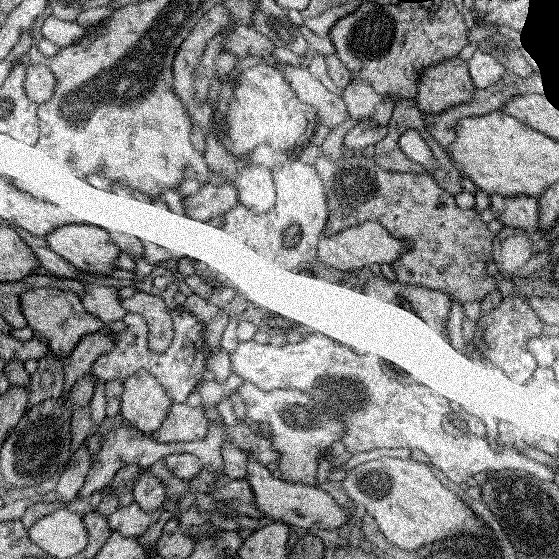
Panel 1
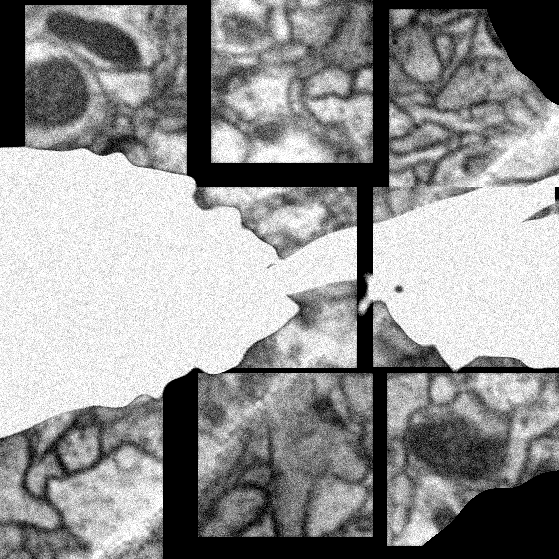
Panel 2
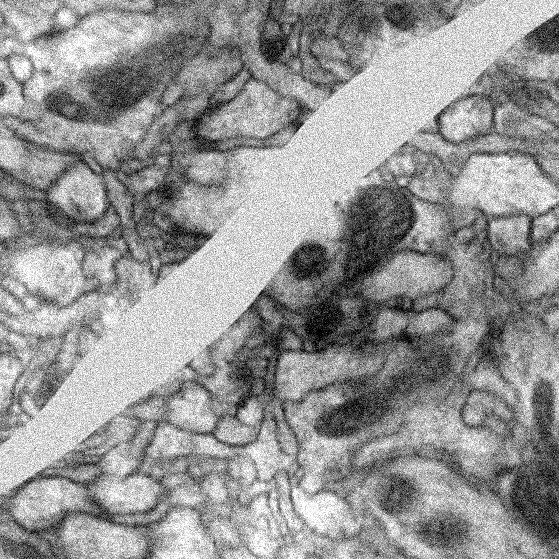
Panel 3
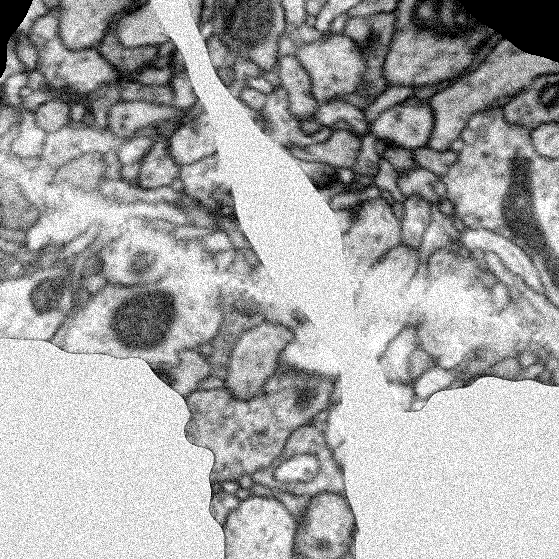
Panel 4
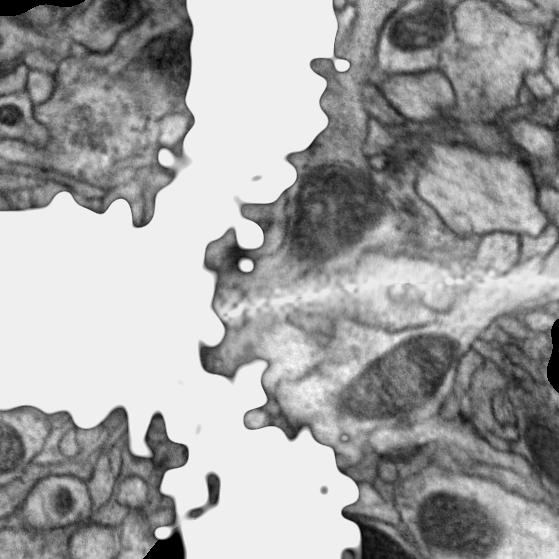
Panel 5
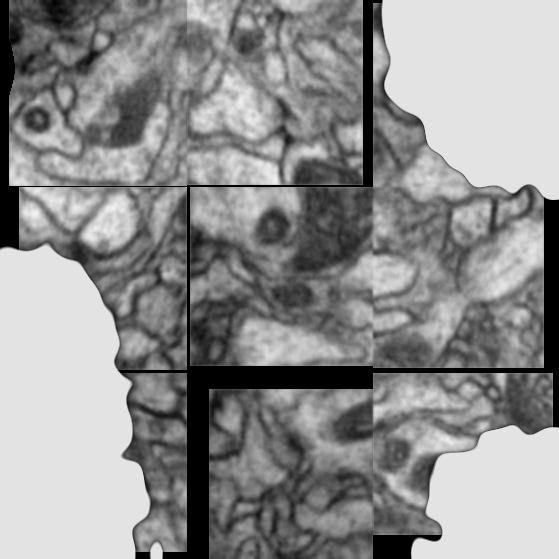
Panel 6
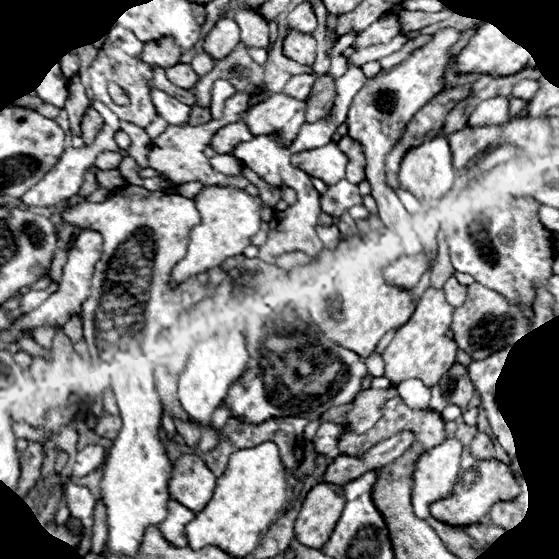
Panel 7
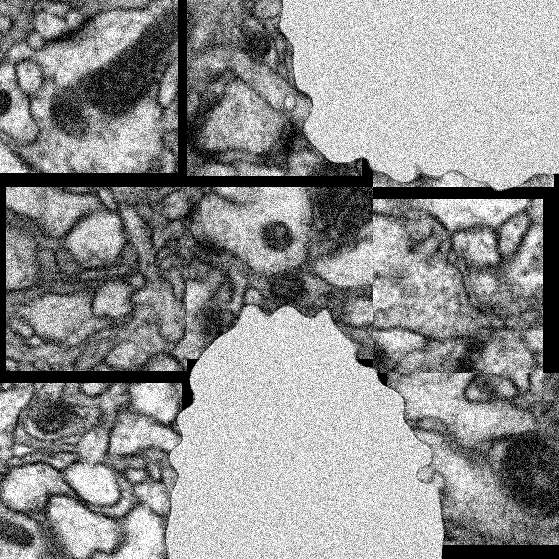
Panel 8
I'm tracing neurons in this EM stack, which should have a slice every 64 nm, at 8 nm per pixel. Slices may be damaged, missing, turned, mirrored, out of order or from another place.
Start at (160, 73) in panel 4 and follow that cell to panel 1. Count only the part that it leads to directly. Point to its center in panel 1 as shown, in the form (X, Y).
(108, 504)

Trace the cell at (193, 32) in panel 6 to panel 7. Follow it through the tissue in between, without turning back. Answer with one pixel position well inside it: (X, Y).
(484, 321)

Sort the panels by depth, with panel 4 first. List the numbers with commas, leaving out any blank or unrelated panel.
4, 1, 8, 3, 6, 7, 5, 2

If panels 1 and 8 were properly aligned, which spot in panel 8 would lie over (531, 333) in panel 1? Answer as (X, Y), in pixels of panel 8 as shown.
(522, 362)

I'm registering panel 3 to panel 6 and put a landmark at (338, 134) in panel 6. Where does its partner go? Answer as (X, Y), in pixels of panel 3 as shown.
(391, 163)

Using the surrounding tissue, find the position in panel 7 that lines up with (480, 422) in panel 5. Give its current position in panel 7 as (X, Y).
(44, 336)

